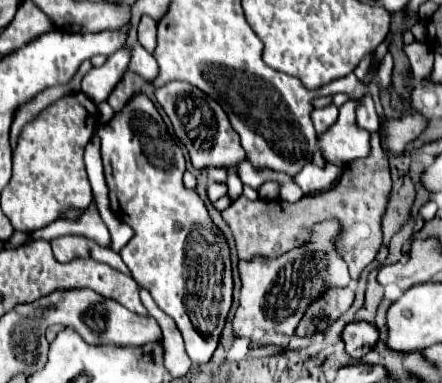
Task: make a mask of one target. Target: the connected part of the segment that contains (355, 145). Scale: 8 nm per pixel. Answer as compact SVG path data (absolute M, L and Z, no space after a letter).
M354 100L342 104L336 124L318 138L326 160L336 166L370 156L370 132L356 126L354 108L358 108L358 102Z

